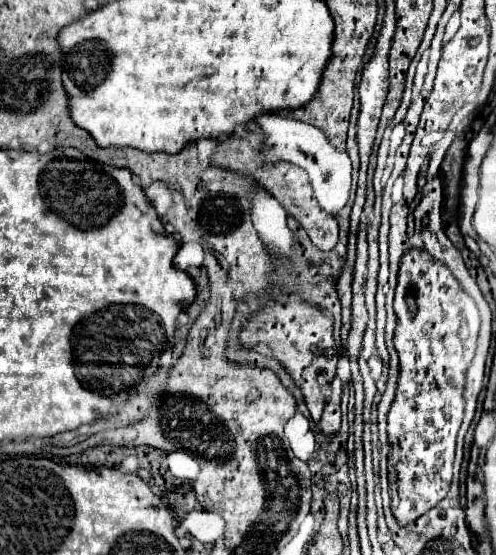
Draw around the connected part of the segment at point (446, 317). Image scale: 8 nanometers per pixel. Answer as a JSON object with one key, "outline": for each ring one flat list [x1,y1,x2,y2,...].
{"outline":[[410,249,400,259,394,313,398,319,394,329,394,347,398,351,400,375,394,401,386,415,386,431,390,441,388,479,392,491,396,491,398,495,398,503,392,509,392,515,396,517,400,527,406,527,414,523,422,513,436,507,448,493,452,479,456,435,464,419,466,369,476,351,480,317,474,299,460,287,450,269,442,261,434,259,432,255,420,249]]}

